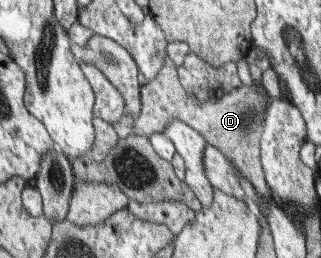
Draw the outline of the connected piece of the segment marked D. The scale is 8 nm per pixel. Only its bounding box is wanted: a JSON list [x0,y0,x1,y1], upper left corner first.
[132,53,272,200]

